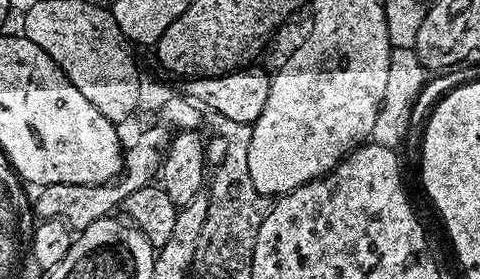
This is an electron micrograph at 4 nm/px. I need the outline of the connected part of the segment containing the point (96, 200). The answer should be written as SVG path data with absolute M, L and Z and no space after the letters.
M155 125L153 127L147 128L131 145L124 150L123 153L123 174L117 176L113 180L107 183L53 183L50 186L42 187L38 190L38 197L33 201L33 207L35 203L35 211L38 214L37 217L41 219L53 219L61 218L64 220L70 228L77 233L85 231L88 225L94 223L94 221L99 219L104 219L110 216L131 193L135 193L137 189L148 186L154 177L158 174L160 170L161 163L161 151L169 145L169 140L171 138L170 130L169 132L159 126Z

